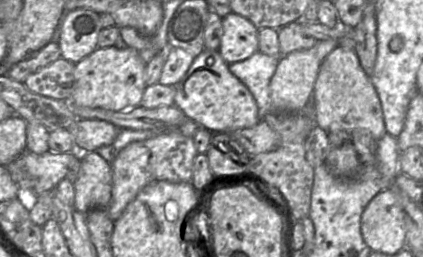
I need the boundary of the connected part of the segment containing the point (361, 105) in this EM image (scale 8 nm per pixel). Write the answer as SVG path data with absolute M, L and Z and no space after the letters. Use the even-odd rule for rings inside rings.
M337 46L322 62L314 85L316 125L330 130L365 129L378 141L387 132L379 96L352 48Z

